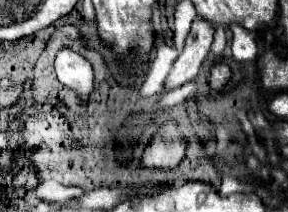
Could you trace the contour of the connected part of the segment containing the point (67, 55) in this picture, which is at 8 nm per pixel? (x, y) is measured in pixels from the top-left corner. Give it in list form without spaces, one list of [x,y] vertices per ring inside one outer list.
[[[61,49],[57,53],[55,71],[57,79],[77,91],[83,99],[87,99],[93,91],[93,67],[83,55],[75,53],[73,49]]]

